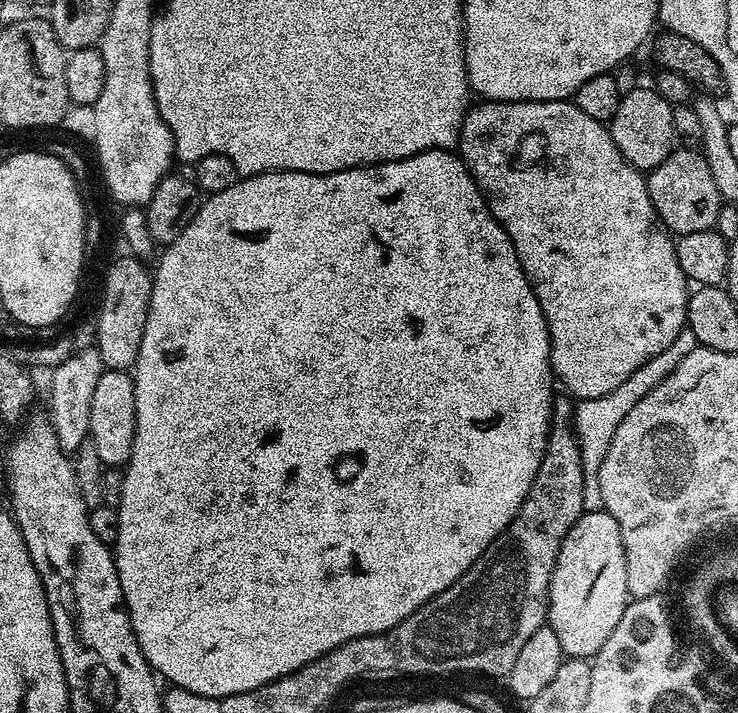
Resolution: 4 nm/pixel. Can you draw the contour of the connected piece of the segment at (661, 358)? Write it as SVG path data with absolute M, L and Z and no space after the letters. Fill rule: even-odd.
M684 327L678 334L678 338L674 338L674 342L670 342L670 346L666 346L666 350L662 350L662 354L658 354L642 366L638 366L638 370L634 370L634 374L630 374L630 378L626 378L626 382L622 382L622 386L614 386L614 390L610 390L610 394L602 394L602 398L586 398L575 401L572 409L572 431L576 434L582 458L585 512L599 512L604 507L602 490L598 486L598 470L602 458L606 458L606 450L610 450L610 442L614 442L614 430L618 430L622 418L626 418L626 414L630 414L630 410L634 410L634 406L638 402L642 402L642 398L646 398L646 394L650 394L650 390L654 390L654 386L661 384L676 369L678 362L682 362L682 358L686 358L686 354L690 354L696 347L698 345L694 334L689 328Z

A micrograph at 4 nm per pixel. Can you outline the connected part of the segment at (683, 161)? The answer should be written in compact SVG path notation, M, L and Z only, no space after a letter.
M679 148L669 152L663 162L646 176L648 193L656 208L657 217L669 233L680 236L707 228L715 229L722 201L718 186L714 186L714 177L710 175L710 166L706 166L703 151Z

